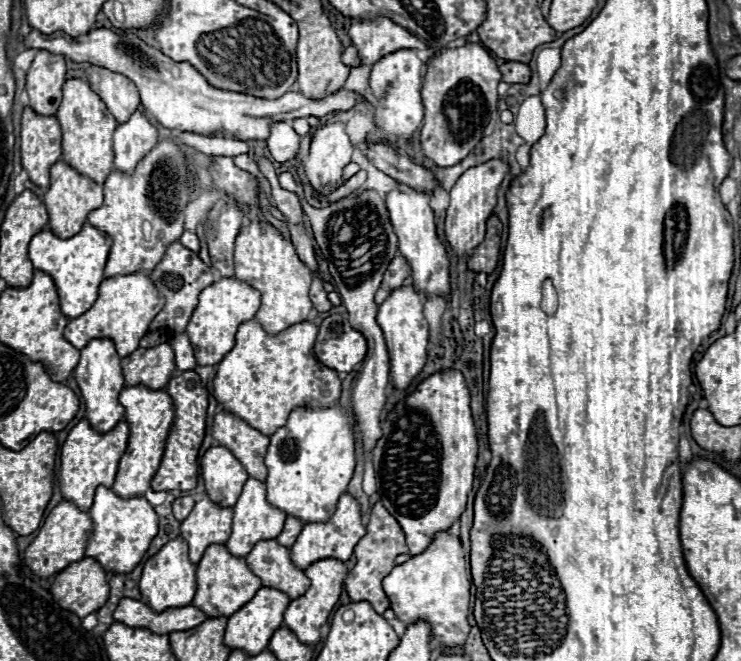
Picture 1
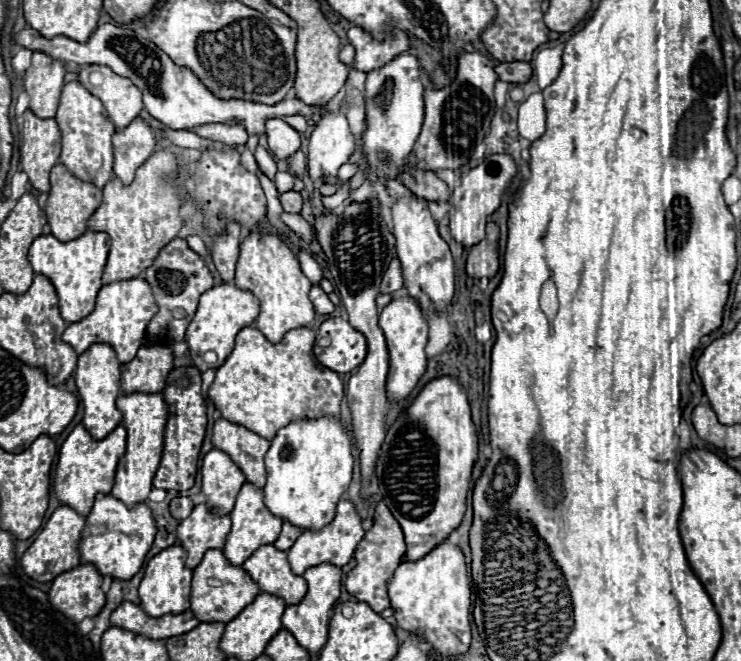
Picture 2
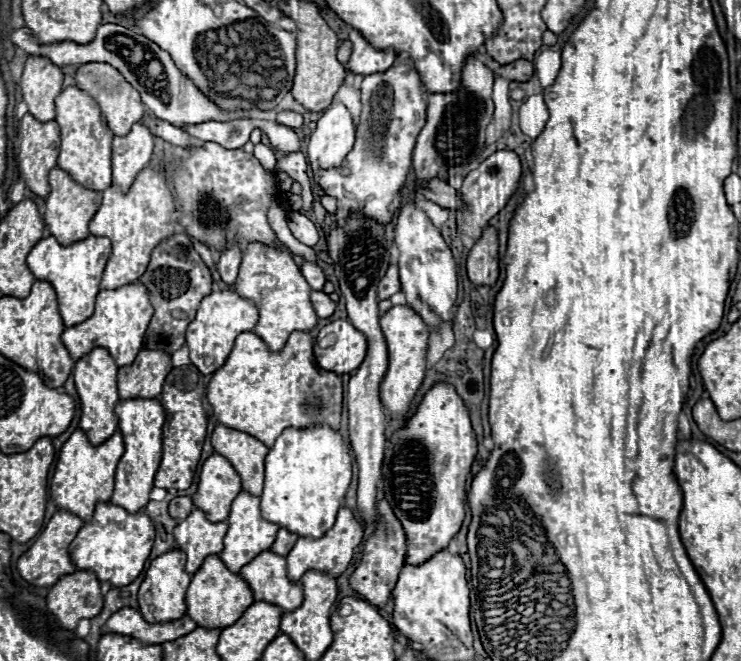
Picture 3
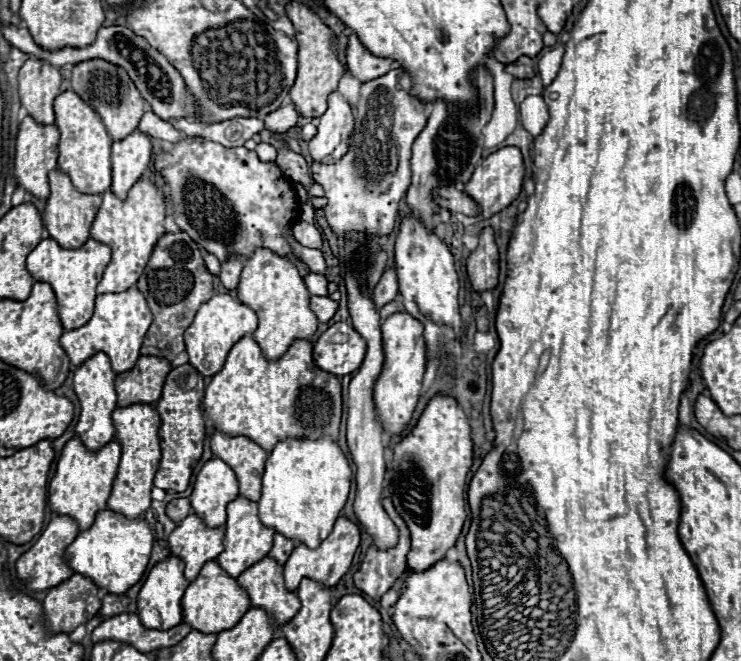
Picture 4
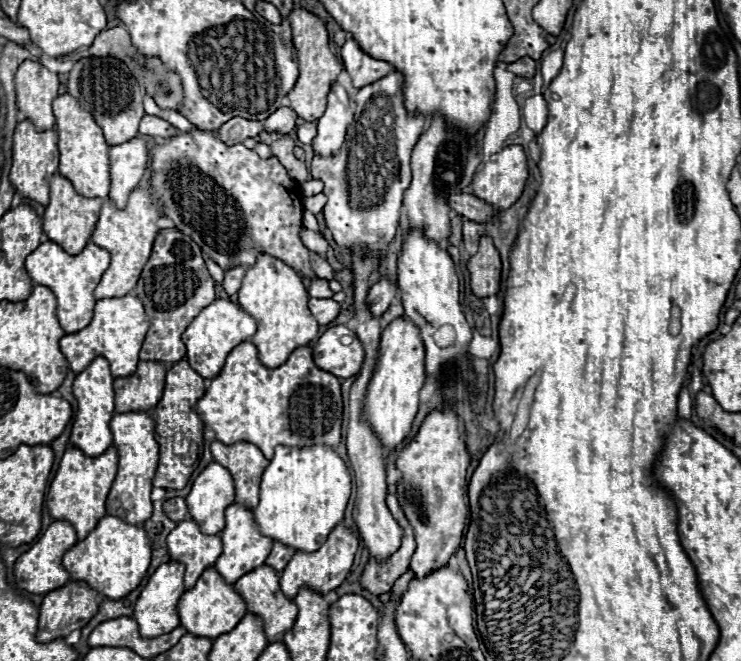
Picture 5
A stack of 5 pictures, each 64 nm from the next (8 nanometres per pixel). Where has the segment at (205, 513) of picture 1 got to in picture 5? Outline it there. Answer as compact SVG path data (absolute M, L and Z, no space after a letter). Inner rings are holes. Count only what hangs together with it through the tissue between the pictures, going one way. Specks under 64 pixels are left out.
M192 518L182 520L168 534L168 554L174 562L182 562L186 566L184 584L186 590L190 590L200 574L214 566L216 558L222 554L222 540L218 534L202 534L200 526Z

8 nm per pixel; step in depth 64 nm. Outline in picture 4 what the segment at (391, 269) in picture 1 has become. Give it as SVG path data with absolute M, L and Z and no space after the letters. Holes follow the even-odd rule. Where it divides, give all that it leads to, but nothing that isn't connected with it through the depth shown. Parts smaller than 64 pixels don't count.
M392 268L392 270L386 270L380 282L376 284L376 290L374 290L376 308L382 308L384 304L392 302L396 294L398 294L398 282L396 282L396 270Z

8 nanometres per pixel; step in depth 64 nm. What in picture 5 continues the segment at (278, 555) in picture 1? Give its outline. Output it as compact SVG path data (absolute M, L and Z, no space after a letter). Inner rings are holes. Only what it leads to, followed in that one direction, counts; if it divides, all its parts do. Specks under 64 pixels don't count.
M262 564L258 568L254 568L252 572L244 574L240 580L236 580L236 590L240 592L240 596L246 600L246 608L250 614L258 614L262 620L264 620L264 630L266 630L266 636L270 642L276 642L280 638L276 636L282 636L286 630L292 628L294 620L296 620L296 614L298 614L298 606L294 604L294 600L286 598L280 590L280 574L268 566L268 564Z

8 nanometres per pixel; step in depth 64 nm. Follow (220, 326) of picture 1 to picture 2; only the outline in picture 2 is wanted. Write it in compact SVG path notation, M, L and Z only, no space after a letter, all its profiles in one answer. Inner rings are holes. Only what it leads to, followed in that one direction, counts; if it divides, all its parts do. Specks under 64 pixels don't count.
M224 282L220 286L206 290L200 296L200 304L194 314L194 320L188 324L186 330L186 342L190 346L190 356L194 366L202 372L208 368L218 368L232 352L236 334L242 328L250 326L256 320L258 312L260 312L260 300L252 292L242 290L232 282Z

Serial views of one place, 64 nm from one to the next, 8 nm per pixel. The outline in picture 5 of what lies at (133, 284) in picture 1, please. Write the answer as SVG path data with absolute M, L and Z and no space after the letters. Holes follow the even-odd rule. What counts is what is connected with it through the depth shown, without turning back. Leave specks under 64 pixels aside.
M134 292L120 298L102 298L96 302L92 322L80 332L66 334L60 340L60 350L68 358L70 370L74 370L76 374L82 372L96 356L104 356L110 362L112 376L124 378L132 374L132 370L136 370L138 366L138 352L142 348L148 328L150 328L150 318L146 316L142 300Z

